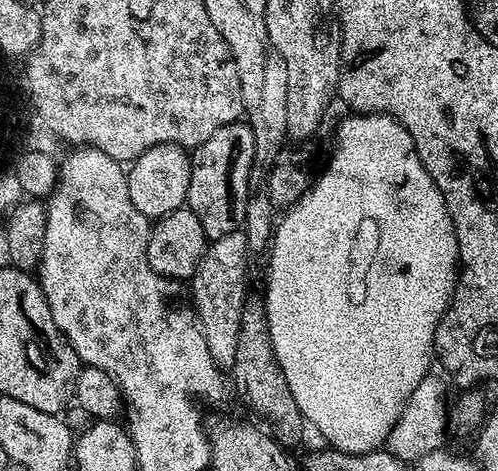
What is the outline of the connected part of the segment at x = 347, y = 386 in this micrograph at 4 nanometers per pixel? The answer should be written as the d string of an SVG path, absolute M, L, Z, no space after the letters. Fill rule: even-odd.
M359 113L350 114L351 118L346 118L338 126L338 143L334 146L334 159L326 166L326 171L322 175L317 175L316 181L307 190L305 196L296 203L294 207L285 211L281 215L280 221L277 223L272 239L268 261L270 261L270 271L266 274L266 294L264 293L264 305L266 308L266 328L270 331L270 343L274 349L276 360L280 364L280 368L284 372L284 380L288 380L288 392L292 392L292 400L296 400L296 408L300 408L303 419L307 423L310 422L327 438L329 445L335 450L343 450L345 454L368 454L372 450L379 449L389 439L392 428L400 420L400 416L406 411L408 400L412 396L412 392L416 392L416 388L420 384L420 380L424 380L426 375L431 373L433 363L436 358L434 349L434 337L438 328L438 321L444 316L444 312L450 306L450 299L454 297L454 288L458 284L458 276L460 273L460 259L458 257L458 237L454 231L454 221L446 207L444 196L440 192L440 188L436 188L436 184L432 180L432 176L424 168L424 164L420 160L420 156L416 152L416 144L412 140L412 136L406 129L398 123L395 118L389 114L376 113Z

